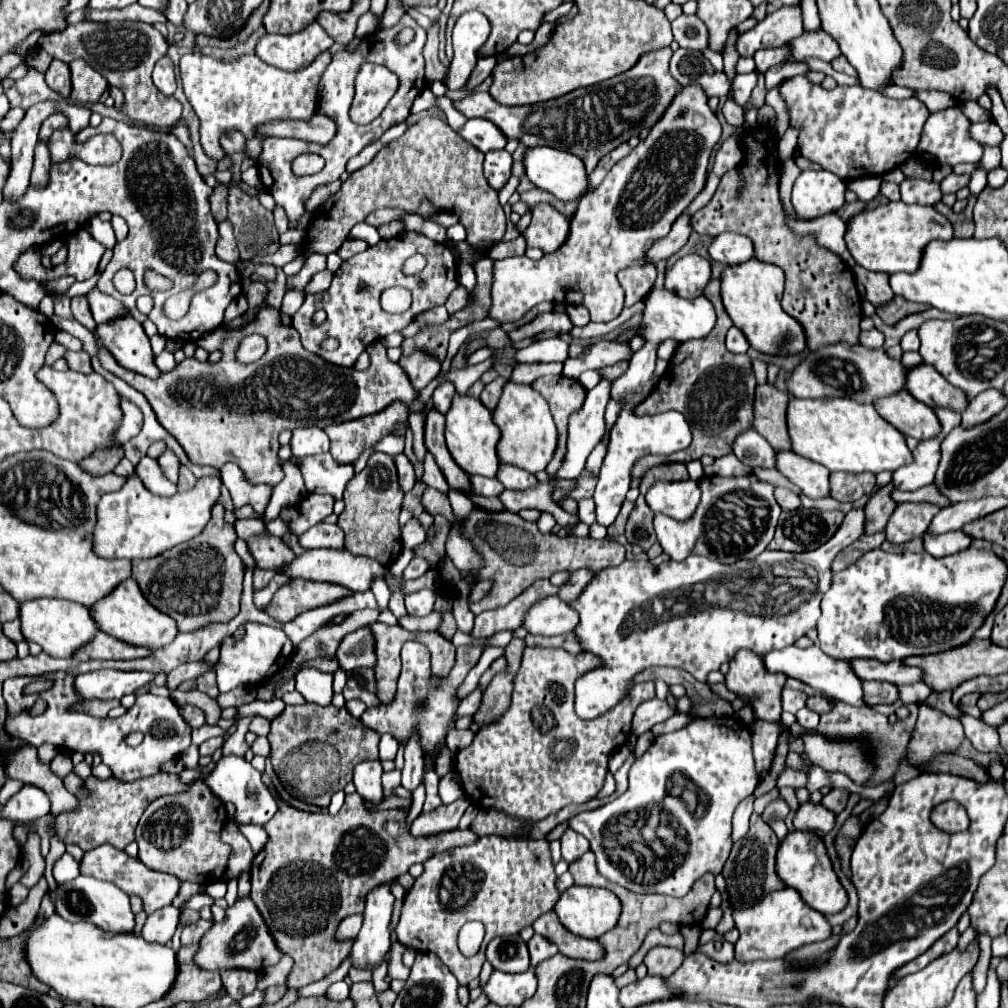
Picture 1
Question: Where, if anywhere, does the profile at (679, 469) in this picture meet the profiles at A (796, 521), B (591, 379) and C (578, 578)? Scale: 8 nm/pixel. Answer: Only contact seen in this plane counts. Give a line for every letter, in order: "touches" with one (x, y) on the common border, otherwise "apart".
A: apart
B: apart
C: apart

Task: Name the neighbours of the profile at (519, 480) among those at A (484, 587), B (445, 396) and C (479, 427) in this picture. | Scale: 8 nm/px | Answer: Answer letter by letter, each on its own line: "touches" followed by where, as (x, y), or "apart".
A: apart
B: apart
C: touches (497, 469)

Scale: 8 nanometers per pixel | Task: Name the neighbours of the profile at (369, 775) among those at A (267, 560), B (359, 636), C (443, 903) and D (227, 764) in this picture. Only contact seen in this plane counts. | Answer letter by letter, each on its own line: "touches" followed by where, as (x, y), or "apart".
A: apart
B: apart
C: apart
D: apart

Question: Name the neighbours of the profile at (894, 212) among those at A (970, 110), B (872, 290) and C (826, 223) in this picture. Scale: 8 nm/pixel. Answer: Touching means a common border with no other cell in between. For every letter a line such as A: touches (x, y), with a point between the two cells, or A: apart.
A: apart
B: touches (872, 270)
C: touches (846, 243)

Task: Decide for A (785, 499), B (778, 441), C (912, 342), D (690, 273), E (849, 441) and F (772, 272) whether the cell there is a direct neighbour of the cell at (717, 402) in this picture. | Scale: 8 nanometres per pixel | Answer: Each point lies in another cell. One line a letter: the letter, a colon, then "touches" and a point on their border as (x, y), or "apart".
A: apart
B: touches (753, 405)
C: apart
D: touches (705, 286)
E: apart
F: touches (723, 304)

